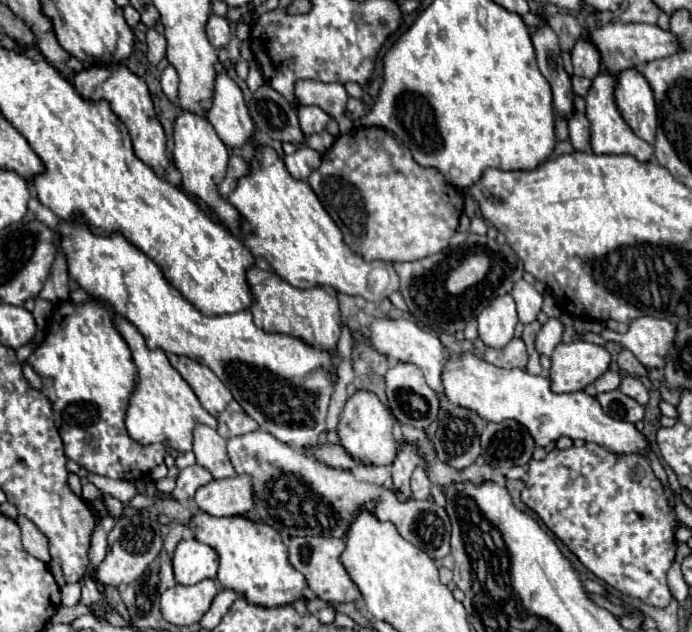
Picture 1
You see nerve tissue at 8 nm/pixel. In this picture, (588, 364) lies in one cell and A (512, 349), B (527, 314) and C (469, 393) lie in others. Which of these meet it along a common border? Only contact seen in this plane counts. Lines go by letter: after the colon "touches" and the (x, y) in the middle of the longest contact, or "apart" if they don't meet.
A: apart
B: apart
C: touches (561, 392)

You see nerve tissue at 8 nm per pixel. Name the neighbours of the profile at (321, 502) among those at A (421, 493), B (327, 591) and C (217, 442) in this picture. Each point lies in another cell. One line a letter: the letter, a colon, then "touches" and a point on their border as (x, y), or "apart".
A: touches (419, 499)
B: touches (316, 535)
C: touches (229, 458)

